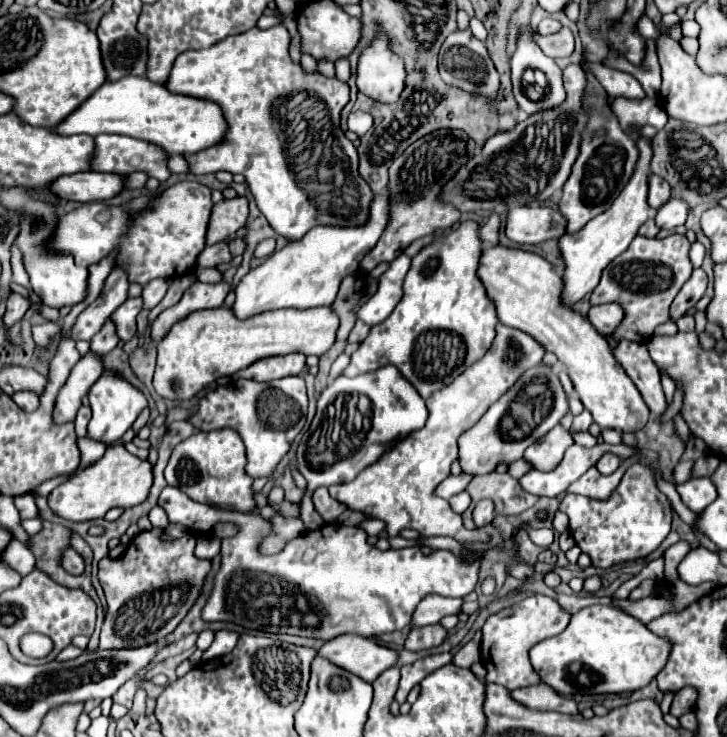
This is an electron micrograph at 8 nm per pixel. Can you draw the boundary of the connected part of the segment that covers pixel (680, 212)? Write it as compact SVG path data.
M672 197L666 205L662 205L662 207L658 209L658 215L656 215L654 221L656 221L658 229L670 231L670 229L674 229L674 227L684 225L684 223L686 223L686 215L688 215L688 205L686 205L686 201Z

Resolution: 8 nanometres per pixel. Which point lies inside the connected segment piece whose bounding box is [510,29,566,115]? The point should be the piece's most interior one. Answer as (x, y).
(528, 55)

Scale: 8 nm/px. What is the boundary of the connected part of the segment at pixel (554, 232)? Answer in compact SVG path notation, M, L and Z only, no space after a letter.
M522 205L508 211L506 235L518 245L536 245L566 233L566 217L544 205Z

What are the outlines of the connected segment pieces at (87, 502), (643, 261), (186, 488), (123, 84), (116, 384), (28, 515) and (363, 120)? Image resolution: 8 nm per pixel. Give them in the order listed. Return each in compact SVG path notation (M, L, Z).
M112 445L106 453L88 467L78 469L68 481L60 483L48 495L48 505L54 515L68 521L94 521L106 515L112 507L132 507L148 497L152 487L152 465L130 455L124 445Z
M670 233L664 239L646 239L642 235L636 235L630 247L602 271L602 279L592 291L590 303L614 301L624 307L626 317L614 333L616 341L628 339L646 343L654 335L654 329L658 325L670 321L670 303L680 291L680 287L690 279L694 269L688 253L690 241L686 239L686 235Z
M220 429L210 433L200 431L192 435L192 439L188 437L186 441L174 447L164 475L168 485L178 487L198 503L232 507L236 511L252 511L252 479L246 477L244 465L244 443L234 429Z
M122 77L120 81L104 83L90 95L74 115L68 115L54 131L60 135L100 135L118 133L160 145L170 155L194 155L206 147L214 147L226 135L226 119L218 103L188 95L176 95L164 85L152 83L146 77Z
M112 371L102 373L102 377L94 383L94 387L90 387L88 399L92 407L92 419L88 423L88 439L100 441L106 445L116 443L132 427L140 411L146 407L146 397L138 389L134 389L130 383L116 377Z
M30 493L16 497L16 499L14 499L14 505L16 505L16 509L20 511L20 517L22 517L22 519L32 519L32 517L36 517L36 503L34 503L34 497L32 497Z
M364 111L350 113L350 117L348 117L348 129L354 131L358 137L362 137L370 127L372 127L372 115L370 113L364 113Z

